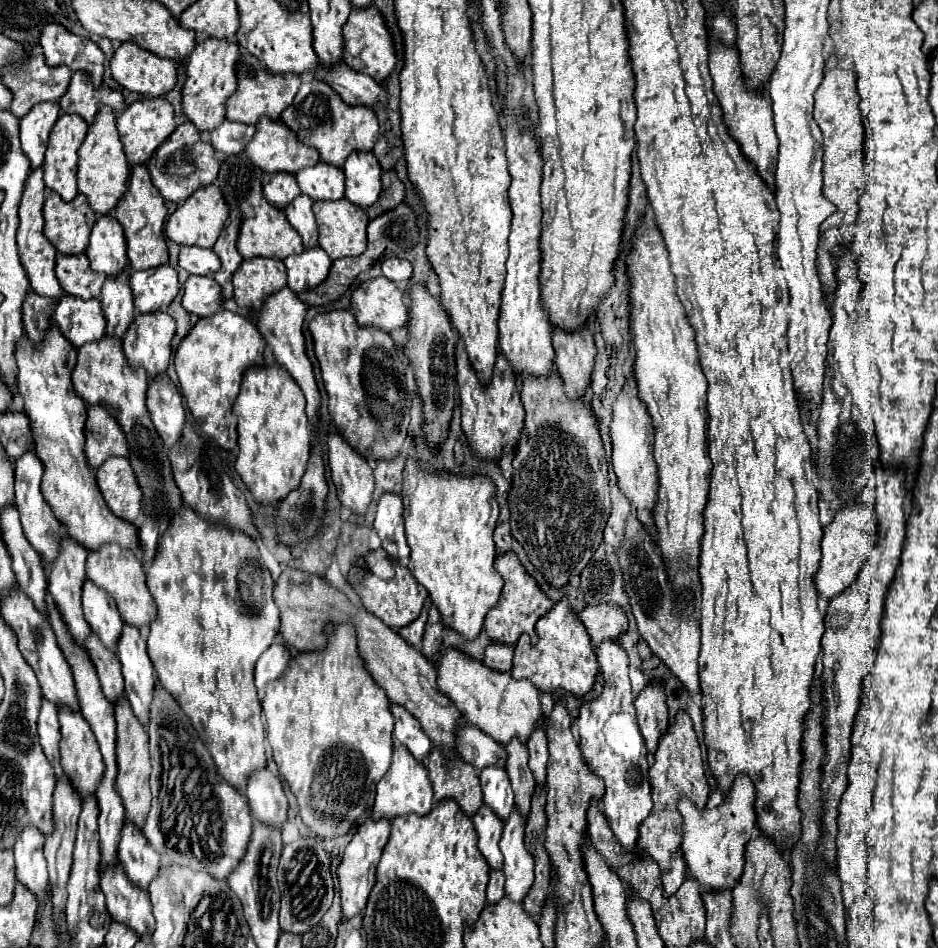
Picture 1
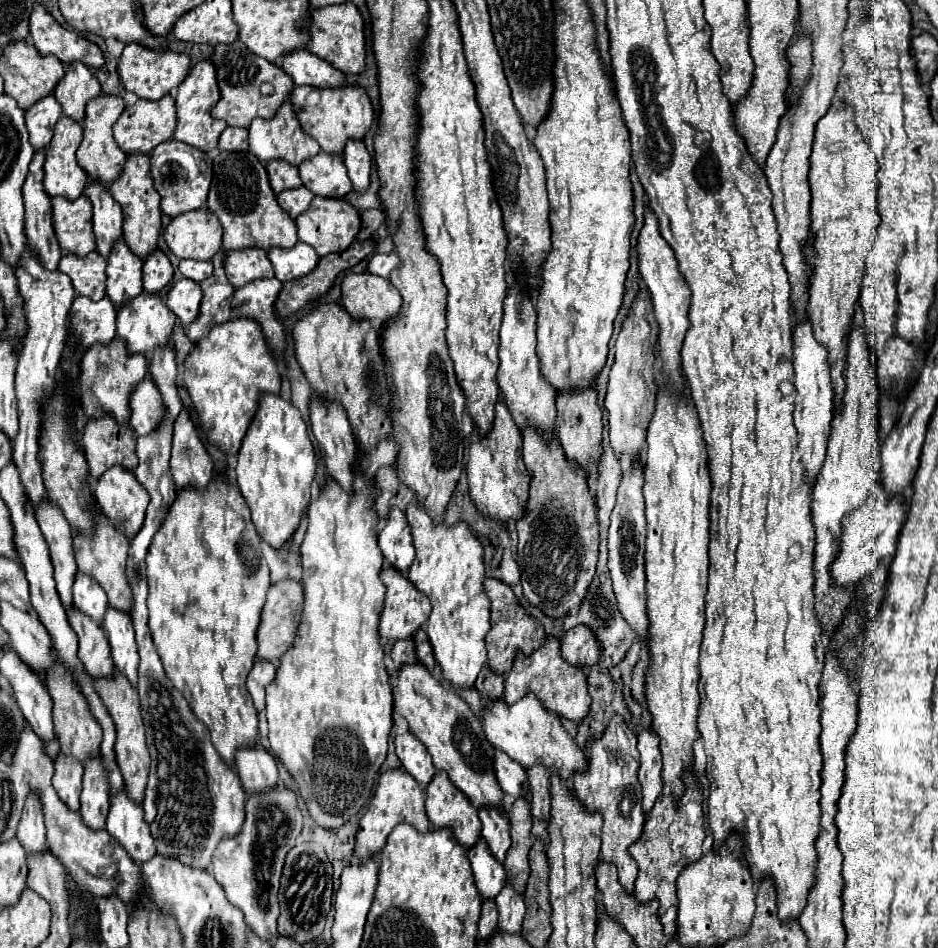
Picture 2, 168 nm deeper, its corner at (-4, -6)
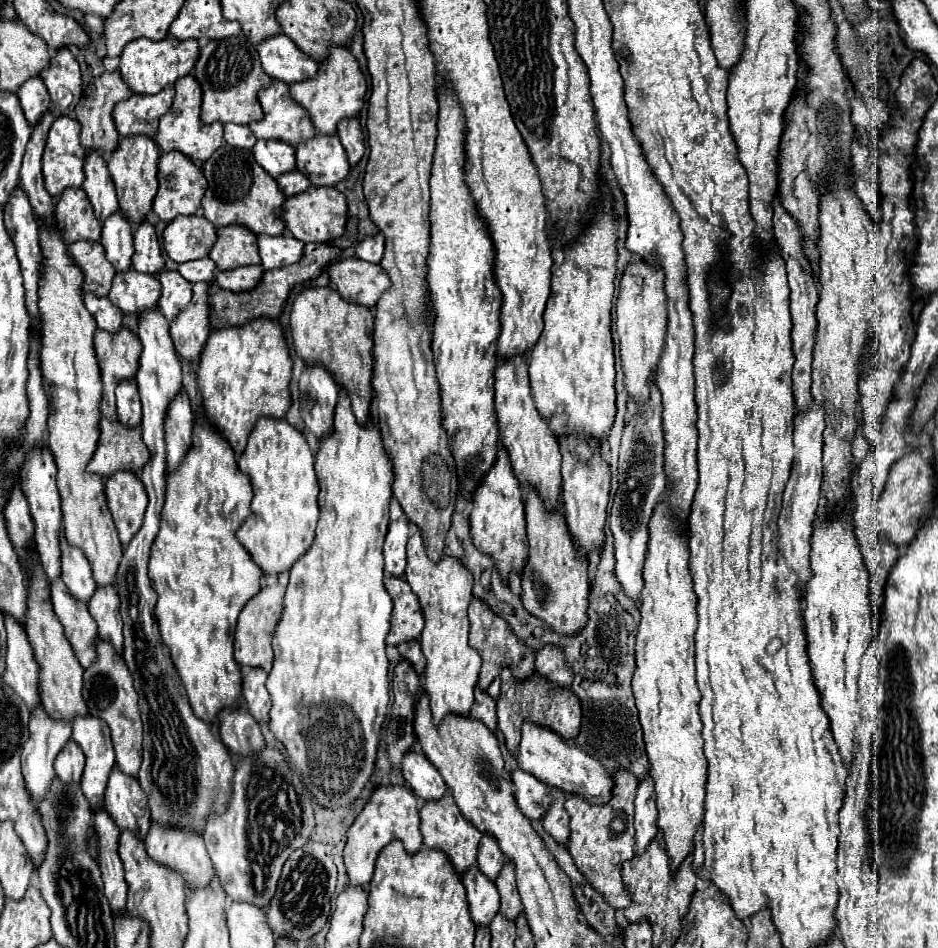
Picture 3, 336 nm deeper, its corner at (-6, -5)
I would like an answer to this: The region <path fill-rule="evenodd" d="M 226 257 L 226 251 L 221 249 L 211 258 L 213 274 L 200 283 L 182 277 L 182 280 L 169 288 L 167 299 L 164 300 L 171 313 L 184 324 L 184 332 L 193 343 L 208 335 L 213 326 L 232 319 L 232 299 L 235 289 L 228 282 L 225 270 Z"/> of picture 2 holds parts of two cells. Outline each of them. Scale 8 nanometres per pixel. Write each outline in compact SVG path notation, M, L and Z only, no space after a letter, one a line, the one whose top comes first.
M221 249L211 258L213 274L200 282L203 290L201 315L184 332L193 343L208 335L213 326L232 319L232 299L235 289L228 282L225 260L226 251Z
M182 277L169 289L164 300L166 306L184 326L189 326L201 315L203 290L200 283Z

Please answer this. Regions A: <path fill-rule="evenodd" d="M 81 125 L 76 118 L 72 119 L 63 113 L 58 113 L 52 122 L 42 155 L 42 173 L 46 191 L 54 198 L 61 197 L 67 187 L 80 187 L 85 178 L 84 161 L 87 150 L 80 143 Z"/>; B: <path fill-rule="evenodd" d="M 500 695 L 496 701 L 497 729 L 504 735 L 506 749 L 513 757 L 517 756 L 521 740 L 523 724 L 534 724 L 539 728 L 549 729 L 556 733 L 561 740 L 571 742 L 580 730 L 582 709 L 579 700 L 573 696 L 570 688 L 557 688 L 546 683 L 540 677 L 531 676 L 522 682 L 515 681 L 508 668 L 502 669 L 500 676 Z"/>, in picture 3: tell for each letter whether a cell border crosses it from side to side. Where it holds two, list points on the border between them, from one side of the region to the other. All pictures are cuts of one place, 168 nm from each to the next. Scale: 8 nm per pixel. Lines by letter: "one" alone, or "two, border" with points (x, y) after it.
A: one
B: one

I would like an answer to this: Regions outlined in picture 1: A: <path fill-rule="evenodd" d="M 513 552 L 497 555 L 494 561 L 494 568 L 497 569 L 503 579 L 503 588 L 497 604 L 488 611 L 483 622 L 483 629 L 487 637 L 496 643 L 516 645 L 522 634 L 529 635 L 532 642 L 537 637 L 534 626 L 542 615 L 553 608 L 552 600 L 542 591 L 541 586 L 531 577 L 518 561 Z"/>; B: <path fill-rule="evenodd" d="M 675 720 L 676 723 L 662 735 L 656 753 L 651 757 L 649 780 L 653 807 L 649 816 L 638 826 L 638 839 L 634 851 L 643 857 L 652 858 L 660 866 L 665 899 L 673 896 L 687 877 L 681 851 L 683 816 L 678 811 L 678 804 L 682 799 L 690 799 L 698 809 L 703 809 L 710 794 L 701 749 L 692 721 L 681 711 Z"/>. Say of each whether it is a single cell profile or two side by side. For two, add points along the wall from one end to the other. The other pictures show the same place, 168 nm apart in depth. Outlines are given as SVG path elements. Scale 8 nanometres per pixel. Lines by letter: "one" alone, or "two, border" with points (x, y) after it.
A: one
B: one

